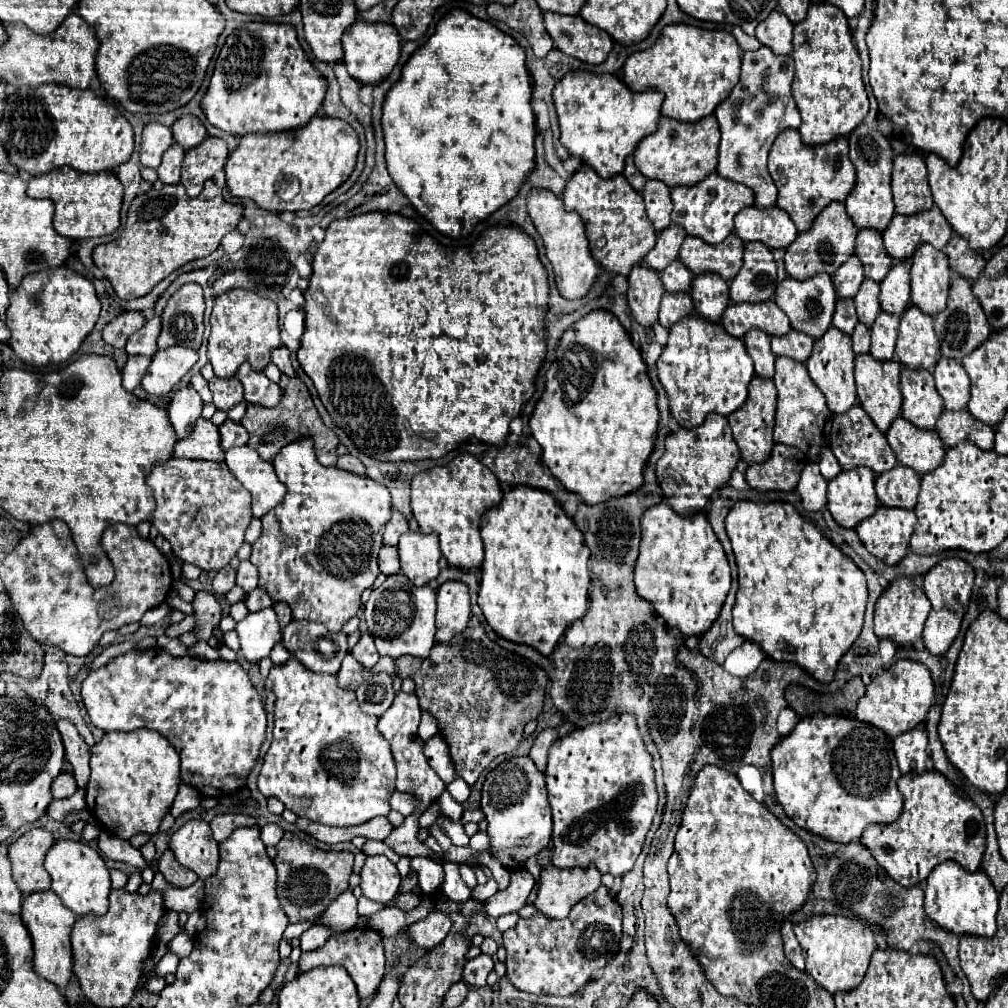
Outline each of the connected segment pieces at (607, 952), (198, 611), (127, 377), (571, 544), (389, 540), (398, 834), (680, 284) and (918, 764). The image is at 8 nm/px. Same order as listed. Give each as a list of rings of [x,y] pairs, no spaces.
[[[601,885],[595,893],[573,905],[567,919],[549,919],[543,913],[533,913],[529,919],[519,919],[513,929],[503,933],[507,949],[507,975],[519,989],[533,995],[567,997],[587,985],[595,971],[619,951],[621,941],[621,907]]]
[[[199,591],[195,595],[193,601],[193,609],[195,609],[195,619],[199,623],[199,627],[193,631],[197,635],[199,641],[207,641],[213,635],[213,627],[219,623],[223,611],[219,601],[215,599],[213,593],[209,591]]]
[[[129,355],[125,367],[121,369],[121,375],[123,375],[123,385],[127,391],[133,391],[139,383],[141,383],[141,377],[143,373],[147,371],[151,359],[149,357],[143,357],[143,355]]]
[[[519,485],[505,493],[497,509],[489,509],[481,519],[481,537],[485,543],[485,561],[481,567],[479,607],[493,631],[513,643],[529,645],[549,657],[565,629],[585,617],[589,599],[589,547],[571,517],[541,489]]]
[[[393,511],[393,517],[391,517],[391,521],[387,523],[387,527],[385,527],[383,543],[397,547],[397,541],[399,541],[399,537],[401,537],[405,531],[409,531],[407,519],[403,517],[401,511]]]
[[[413,813],[413,817],[407,817],[401,827],[393,829],[391,835],[385,839],[385,843],[395,849],[399,855],[423,855],[427,847],[417,841],[417,831],[419,831],[419,817],[421,813]]]
[[[673,261],[661,273],[661,281],[667,293],[687,293],[691,289],[693,275],[689,273],[689,269],[685,269],[685,265],[681,265],[681,261]]]
[[[915,727],[893,739],[895,757],[903,775],[927,771],[927,733],[923,727]]]

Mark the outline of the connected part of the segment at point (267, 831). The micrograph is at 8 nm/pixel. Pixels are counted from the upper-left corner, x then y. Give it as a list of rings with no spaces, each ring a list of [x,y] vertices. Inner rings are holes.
[[[267,823],[261,827],[261,839],[265,845],[277,845],[283,837],[283,827],[281,825],[273,825],[273,823]]]

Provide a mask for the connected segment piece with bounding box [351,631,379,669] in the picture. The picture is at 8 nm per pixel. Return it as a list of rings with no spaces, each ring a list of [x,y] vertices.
[[[367,631],[361,635],[359,643],[351,649],[351,655],[353,655],[359,663],[363,663],[367,669],[375,667],[375,663],[379,661],[379,653],[377,653],[377,649],[375,649],[373,637],[371,637]]]

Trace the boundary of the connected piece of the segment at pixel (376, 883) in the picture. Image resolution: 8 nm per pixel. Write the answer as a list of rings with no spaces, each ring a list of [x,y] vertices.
[[[383,855],[367,857],[361,871],[361,891],[367,899],[387,905],[395,899],[399,883],[401,877],[395,863],[391,863]]]

